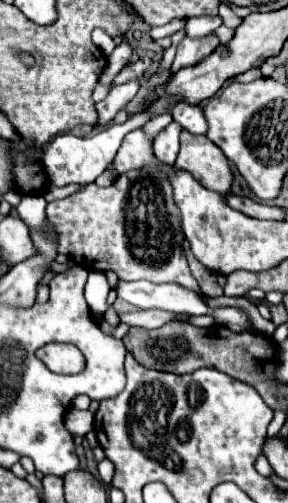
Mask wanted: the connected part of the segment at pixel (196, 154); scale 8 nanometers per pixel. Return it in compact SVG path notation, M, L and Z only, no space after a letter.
M181 131L181 151L175 161L177 171L189 171L203 187L229 195L233 175L227 165L227 157L205 135L191 135Z

